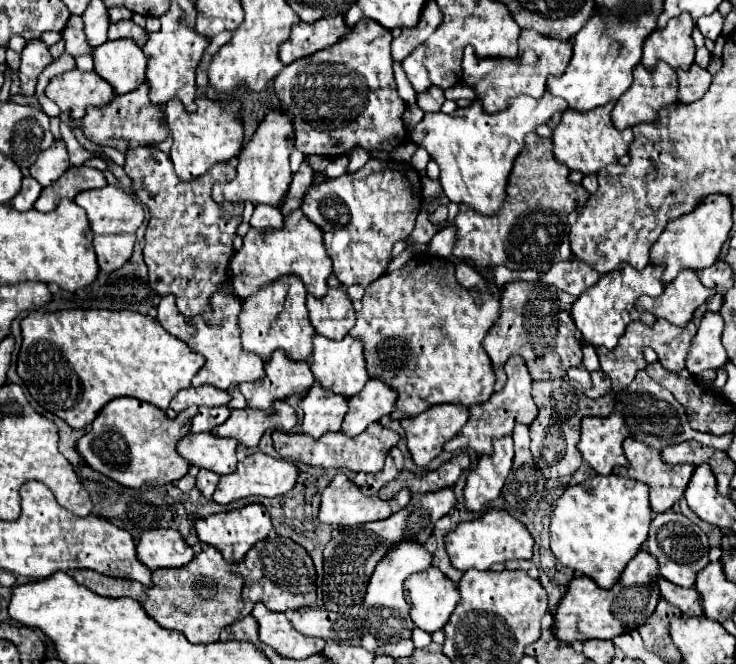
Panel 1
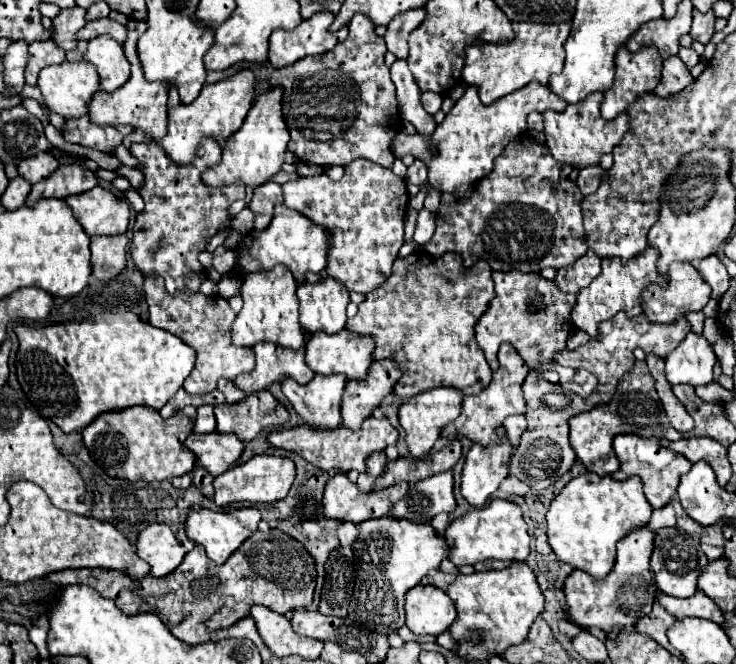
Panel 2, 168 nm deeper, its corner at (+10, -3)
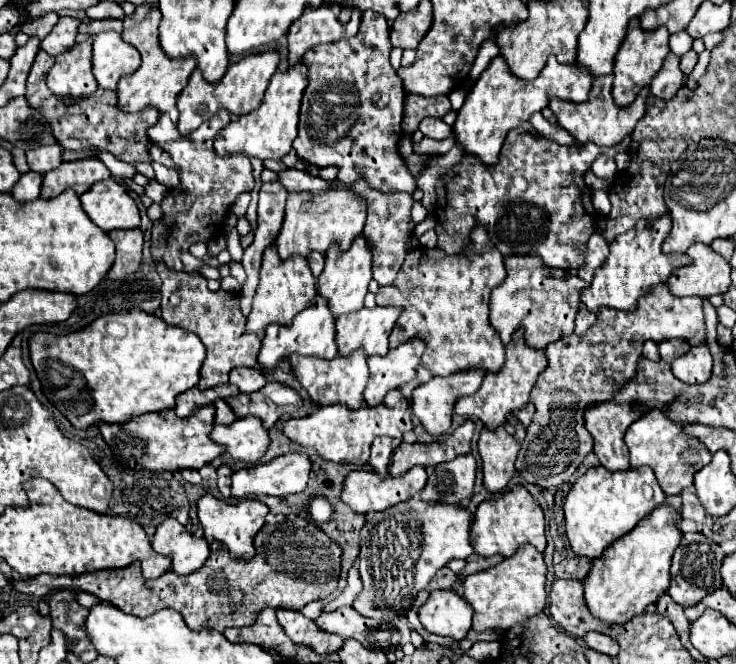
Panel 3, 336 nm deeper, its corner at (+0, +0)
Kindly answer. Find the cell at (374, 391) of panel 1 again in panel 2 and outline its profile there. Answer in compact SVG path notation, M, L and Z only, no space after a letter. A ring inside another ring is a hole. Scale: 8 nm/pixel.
M378 360L372 364L368 376L362 380L350 380L342 398L342 424L358 430L362 420L378 408L382 398L392 392L400 378L402 370L394 360Z

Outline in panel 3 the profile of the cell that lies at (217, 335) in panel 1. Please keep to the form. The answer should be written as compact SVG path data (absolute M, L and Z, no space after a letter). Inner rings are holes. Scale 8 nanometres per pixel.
M164 263L156 265L158 275L162 277L162 319L168 325L176 325L196 333L206 345L206 361L200 369L198 389L210 389L228 381L228 373L234 367L256 367L256 355L260 349L260 337L246 333L246 317L240 311L238 293L216 291L212 293L206 287L206 279L200 273L174 273Z

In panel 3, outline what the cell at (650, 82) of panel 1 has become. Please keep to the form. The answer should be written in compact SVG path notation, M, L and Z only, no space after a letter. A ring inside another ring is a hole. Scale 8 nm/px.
M632 19L632 25L628 25L626 39L620 45L620 53L616 55L616 65L614 65L612 97L618 107L628 107L636 99L640 89L650 85L650 81L656 77L656 73L664 65L666 55L670 53L668 37L670 37L670 33L664 27L660 27L656 31L642 31L638 25L638 19Z

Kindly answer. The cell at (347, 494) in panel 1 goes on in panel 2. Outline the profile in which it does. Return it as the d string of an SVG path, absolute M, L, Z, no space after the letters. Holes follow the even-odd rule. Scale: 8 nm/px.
M336 474L324 490L322 514L342 522L360 524L370 518L382 518L408 492L406 482L398 482L378 492L360 492L346 474Z

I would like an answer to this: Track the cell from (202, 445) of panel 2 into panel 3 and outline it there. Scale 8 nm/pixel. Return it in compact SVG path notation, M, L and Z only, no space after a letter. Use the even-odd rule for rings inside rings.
M242 417L232 425L214 427L210 439L222 445L232 459L248 463L258 461L270 445L268 431L264 431L258 417Z

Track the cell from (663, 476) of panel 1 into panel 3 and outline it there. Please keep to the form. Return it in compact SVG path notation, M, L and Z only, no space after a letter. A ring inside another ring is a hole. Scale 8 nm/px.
M652 409L648 415L638 419L628 429L624 441L630 449L630 469L642 467L642 465L652 467L666 497L680 495L686 487L690 487L694 473L712 459L710 451L698 439L684 435L682 427L672 423L660 409Z

